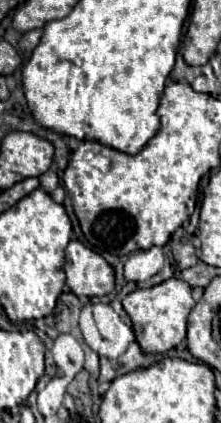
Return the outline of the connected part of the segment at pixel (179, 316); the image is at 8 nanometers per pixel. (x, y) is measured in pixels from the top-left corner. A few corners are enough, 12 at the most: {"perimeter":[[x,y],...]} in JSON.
{"perimeter":[[169,278],[123,300],[145,354],[165,354],[187,334],[195,300]]}

